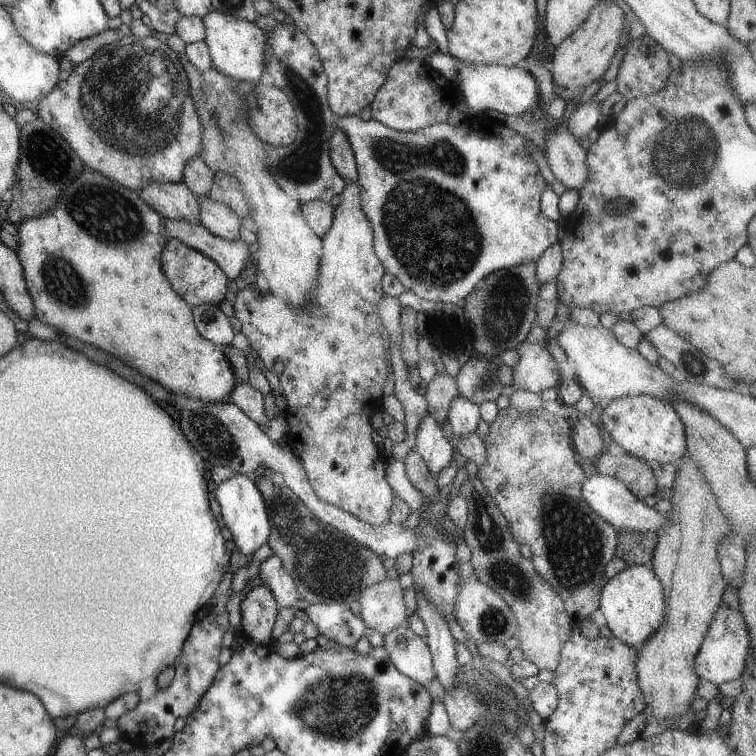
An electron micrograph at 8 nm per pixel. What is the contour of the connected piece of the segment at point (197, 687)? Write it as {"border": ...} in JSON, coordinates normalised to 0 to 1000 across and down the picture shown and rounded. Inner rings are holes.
{"border":[[[303,753],[300,755],[302,759],[296,759],[294,770],[288,772],[288,778],[283,782],[282,788],[286,790],[286,799],[279,804],[275,813],[257,824],[249,847],[241,854],[241,862],[233,868],[230,876],[231,896],[228,903],[218,910],[209,911],[198,925],[185,927],[180,937],[155,950],[159,975],[172,976],[173,984],[179,989],[198,989],[201,984],[213,983],[222,976],[228,976],[231,972],[230,955],[235,950],[249,950],[283,902],[291,884],[288,868],[295,857],[294,843],[304,832],[299,802],[302,802],[302,791],[308,784],[307,762],[310,762],[310,757]]]}

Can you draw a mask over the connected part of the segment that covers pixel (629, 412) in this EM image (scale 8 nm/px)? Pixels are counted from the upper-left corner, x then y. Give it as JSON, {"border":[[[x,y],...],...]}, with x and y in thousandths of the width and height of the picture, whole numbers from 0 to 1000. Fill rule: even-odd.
{"border":[[[844,521],[807,529],[798,542],[794,563],[804,571],[813,591],[854,611],[894,614],[909,594],[907,567],[894,542],[881,529]]]}

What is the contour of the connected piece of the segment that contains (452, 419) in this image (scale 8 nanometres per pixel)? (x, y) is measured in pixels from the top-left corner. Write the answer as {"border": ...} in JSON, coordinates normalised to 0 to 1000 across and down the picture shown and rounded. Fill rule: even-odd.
{"border":[[[603,524],[595,537],[591,557],[595,558],[599,577],[614,579],[619,574],[628,573],[636,556],[632,534]]]}

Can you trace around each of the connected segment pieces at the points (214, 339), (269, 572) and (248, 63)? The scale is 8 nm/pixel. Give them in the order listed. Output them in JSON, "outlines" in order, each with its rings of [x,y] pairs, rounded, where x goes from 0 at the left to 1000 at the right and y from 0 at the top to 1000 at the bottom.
{"outlines":[[[[266,402],[255,406],[257,426],[262,439],[278,452],[294,458],[306,455],[310,437],[302,418],[288,403]]],[[[358,733],[348,742],[344,746],[340,762],[347,771],[354,772],[354,778],[360,780],[369,802],[381,804],[392,799],[394,794],[393,772],[389,772],[388,762],[384,762],[368,735]]],[[[278,13],[267,29],[271,34],[271,56],[275,60],[278,77],[288,93],[296,98],[323,106],[323,108],[336,108],[341,112],[352,106],[348,89],[349,62],[352,58],[351,41],[345,33],[310,21],[302,21],[294,13]]]]}

